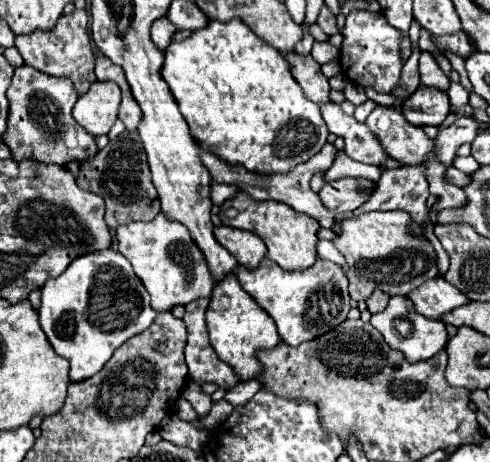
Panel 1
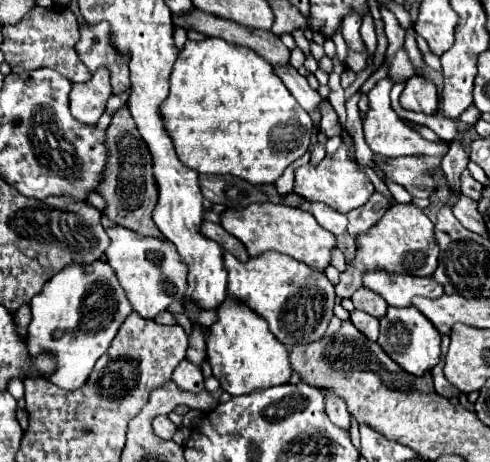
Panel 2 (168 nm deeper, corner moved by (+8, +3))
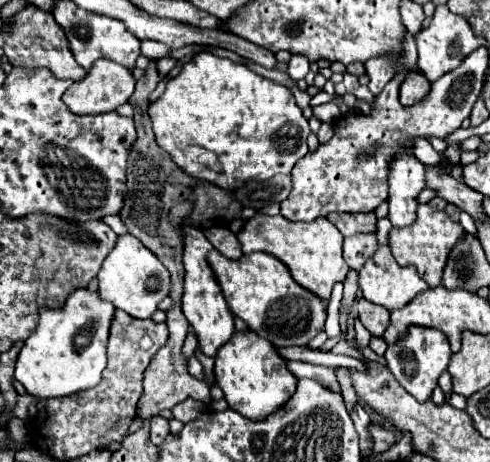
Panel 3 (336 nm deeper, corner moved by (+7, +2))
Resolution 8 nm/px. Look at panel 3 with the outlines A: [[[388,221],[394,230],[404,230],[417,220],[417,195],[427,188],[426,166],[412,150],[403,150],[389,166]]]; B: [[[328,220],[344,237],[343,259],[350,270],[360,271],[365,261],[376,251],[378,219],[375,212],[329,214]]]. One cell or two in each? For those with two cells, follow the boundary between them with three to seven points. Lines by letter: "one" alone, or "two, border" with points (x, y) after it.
A: one
B: two, border (375, 234), (355, 233), (344, 237)

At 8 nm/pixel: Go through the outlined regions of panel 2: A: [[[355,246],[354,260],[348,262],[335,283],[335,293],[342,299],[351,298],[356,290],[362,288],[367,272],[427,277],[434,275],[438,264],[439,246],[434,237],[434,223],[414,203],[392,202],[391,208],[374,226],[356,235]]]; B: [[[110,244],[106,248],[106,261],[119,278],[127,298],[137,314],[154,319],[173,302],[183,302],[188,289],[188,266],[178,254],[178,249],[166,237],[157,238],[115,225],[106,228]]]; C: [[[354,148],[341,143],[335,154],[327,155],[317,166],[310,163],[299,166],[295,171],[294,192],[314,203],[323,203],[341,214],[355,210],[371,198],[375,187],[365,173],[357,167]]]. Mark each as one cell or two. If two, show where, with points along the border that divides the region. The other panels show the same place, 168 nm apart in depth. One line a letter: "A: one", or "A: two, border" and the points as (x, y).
A: one
B: one
C: one

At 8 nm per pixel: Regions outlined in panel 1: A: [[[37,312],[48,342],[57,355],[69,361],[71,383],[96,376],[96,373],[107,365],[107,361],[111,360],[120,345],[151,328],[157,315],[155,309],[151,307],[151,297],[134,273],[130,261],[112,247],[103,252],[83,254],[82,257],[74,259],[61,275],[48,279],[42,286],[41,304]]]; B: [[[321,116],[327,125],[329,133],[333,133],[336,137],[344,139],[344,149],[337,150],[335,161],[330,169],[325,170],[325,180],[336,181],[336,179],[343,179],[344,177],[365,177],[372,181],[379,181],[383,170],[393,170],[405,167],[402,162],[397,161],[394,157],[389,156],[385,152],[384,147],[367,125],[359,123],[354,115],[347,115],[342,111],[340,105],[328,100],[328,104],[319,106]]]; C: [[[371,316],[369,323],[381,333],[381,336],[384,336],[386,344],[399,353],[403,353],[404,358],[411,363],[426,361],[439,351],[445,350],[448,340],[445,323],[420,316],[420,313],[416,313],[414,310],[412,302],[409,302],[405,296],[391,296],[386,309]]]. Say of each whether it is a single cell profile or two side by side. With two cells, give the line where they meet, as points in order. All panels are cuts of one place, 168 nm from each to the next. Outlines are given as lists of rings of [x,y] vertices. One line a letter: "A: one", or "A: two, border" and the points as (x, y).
A: one
B: two, border (343, 149), (353, 160), (378, 166), (382, 170)
C: one

